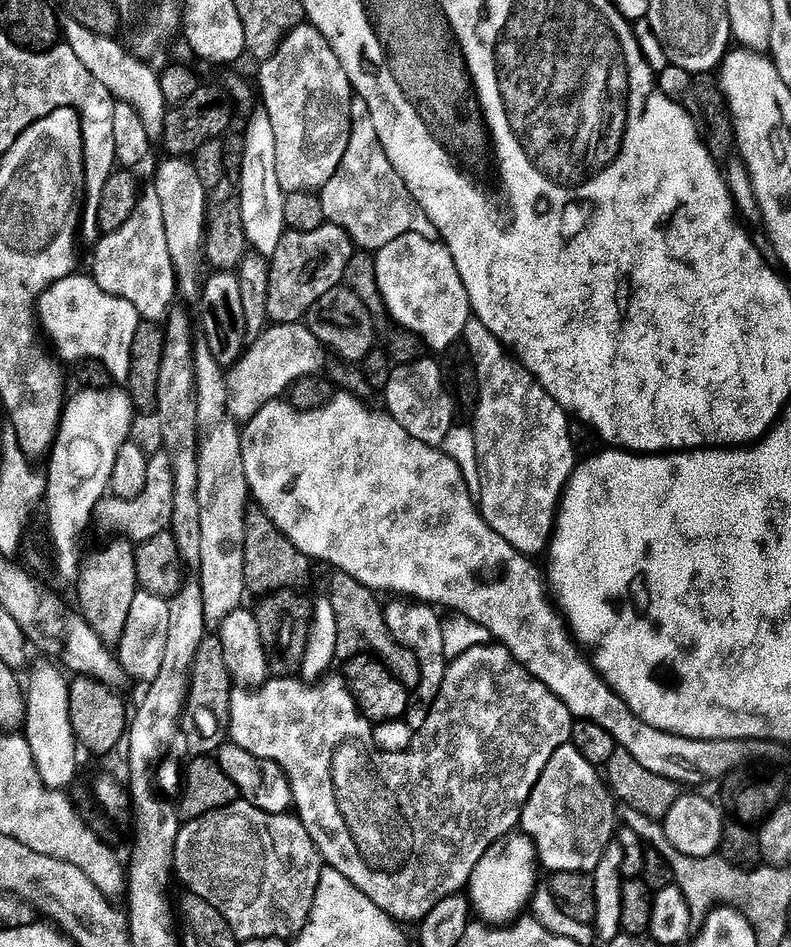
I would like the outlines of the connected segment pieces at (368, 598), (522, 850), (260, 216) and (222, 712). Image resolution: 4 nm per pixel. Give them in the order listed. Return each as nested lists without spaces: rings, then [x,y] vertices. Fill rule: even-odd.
[[[333,571],[332,593],[330,599],[333,602],[334,612],[337,614],[338,642],[336,657],[339,661],[347,662],[356,656],[365,655],[367,652],[378,651],[379,657],[384,661],[384,665],[410,692],[422,682],[424,669],[420,665],[419,659],[414,651],[400,645],[396,641],[394,634],[387,628],[386,618],[384,617],[385,605],[377,593],[372,592],[362,582],[350,578],[350,574],[345,572]]]
[[[523,834],[510,836],[501,850],[502,852],[488,853],[475,867],[472,879],[474,890],[472,894],[470,893],[470,901],[475,913],[483,921],[495,926],[507,925],[523,913],[521,910],[523,906],[525,909],[538,882],[535,870],[538,866],[538,857],[536,848],[528,836]]]
[[[256,116],[247,126],[249,128],[244,146],[242,180],[238,194],[242,224],[247,245],[253,251],[272,260],[279,255],[281,242],[288,230],[285,222],[286,194],[281,188],[281,182],[278,181],[277,150],[272,124],[267,123],[263,117]]]
[[[219,635],[207,636],[198,654],[195,655],[194,666],[192,667],[192,681],[189,684],[186,697],[186,713],[182,718],[182,726],[185,730],[185,738],[188,745],[196,742],[198,733],[199,755],[210,756],[217,753],[227,741],[229,730],[232,725],[232,693],[234,681],[224,662],[224,650]]]

